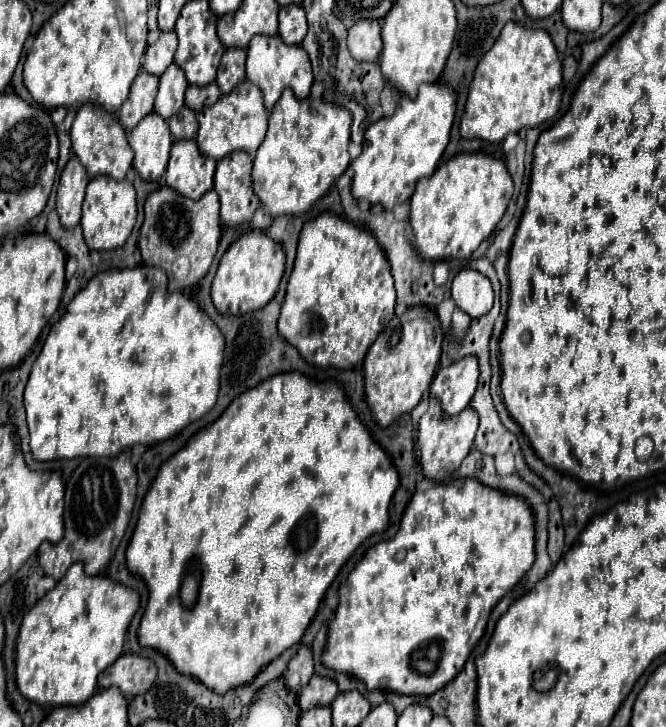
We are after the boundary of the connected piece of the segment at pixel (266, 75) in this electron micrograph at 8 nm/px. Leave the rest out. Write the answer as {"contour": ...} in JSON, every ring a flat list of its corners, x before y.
{"contour":[[256,35,248,45,248,61,246,61,246,77,256,83,264,93,264,107,270,111,274,103,280,99,282,91,290,87,298,99,310,95,312,87,312,67,306,51,300,45,286,45,278,35]]}

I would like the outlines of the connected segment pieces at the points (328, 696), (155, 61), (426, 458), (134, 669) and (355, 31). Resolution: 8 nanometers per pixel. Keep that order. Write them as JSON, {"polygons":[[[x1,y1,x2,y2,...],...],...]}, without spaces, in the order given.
{"polygons":[[[312,675,308,685,300,691,298,703,300,703,302,711,308,711,308,709,314,709,320,705,330,705,336,695,338,695,338,685,334,679]],[[160,31,160,37,154,45,148,45,142,69,152,75,162,75,162,71,172,63,176,51,176,33,174,31]],[[426,395,428,411,422,415,418,423,418,449,420,449,420,465,428,479,432,481,444,481,448,479,464,461,464,457,470,453,470,447,474,443,474,435,478,429,478,415,472,411,472,407,466,407,462,413,450,417,440,411,440,401,436,397]],[[120,655,104,675,100,675,100,687,118,687,126,697,144,695,156,679,156,665,140,655]],[[362,19,348,29,348,49,358,61,378,61,382,53,380,21]]]}

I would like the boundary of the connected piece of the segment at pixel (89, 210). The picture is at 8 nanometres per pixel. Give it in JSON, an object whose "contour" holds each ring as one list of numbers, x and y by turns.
{"contour":[[98,175,88,183,86,199,82,207,82,229,88,247,92,249,116,249,126,243,136,223,136,191,130,181,114,181,106,175]]}

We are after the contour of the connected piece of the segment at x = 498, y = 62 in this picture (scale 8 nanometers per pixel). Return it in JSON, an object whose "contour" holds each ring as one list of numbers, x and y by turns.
{"contour":[[516,21,508,23,474,71,460,123,462,137,498,143,508,133,542,125,560,109,562,83,562,61,550,33,544,29,526,29]]}

